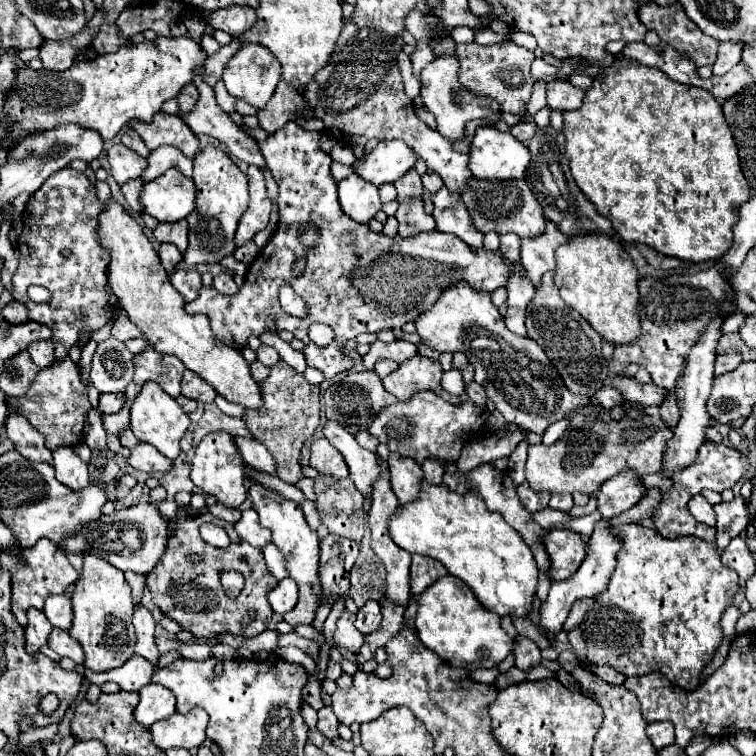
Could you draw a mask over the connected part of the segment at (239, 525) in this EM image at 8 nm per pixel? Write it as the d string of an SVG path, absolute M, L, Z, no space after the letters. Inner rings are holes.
M254 508L250 510L242 510L240 520L234 524L236 532L240 538L244 538L248 544L256 546L256 548L264 548L270 542L270 530L262 528L258 522L258 514Z

